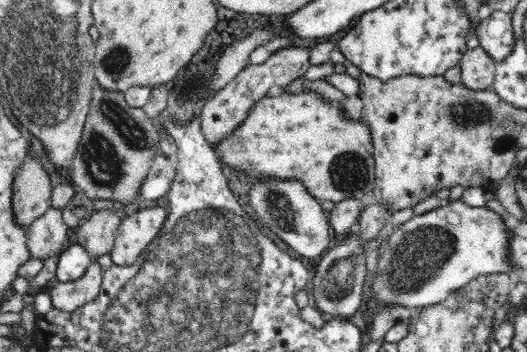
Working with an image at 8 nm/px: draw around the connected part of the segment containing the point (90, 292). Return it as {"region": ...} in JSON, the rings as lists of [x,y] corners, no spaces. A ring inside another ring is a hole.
{"region":[[[94,262],[80,280],[73,282],[53,282],[52,290],[48,295],[52,300],[53,308],[62,312],[76,312],[84,304],[93,302],[98,296],[103,278],[103,270]]]}

